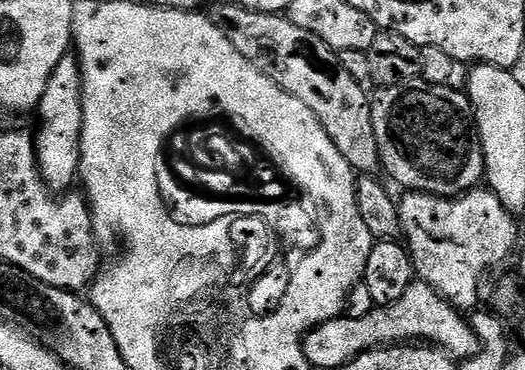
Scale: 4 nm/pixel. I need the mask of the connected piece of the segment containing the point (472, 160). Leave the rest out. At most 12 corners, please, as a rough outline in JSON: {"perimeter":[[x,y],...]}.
{"perimeter":[[425,80],[376,124],[408,192],[459,198],[485,181],[463,89]]}

